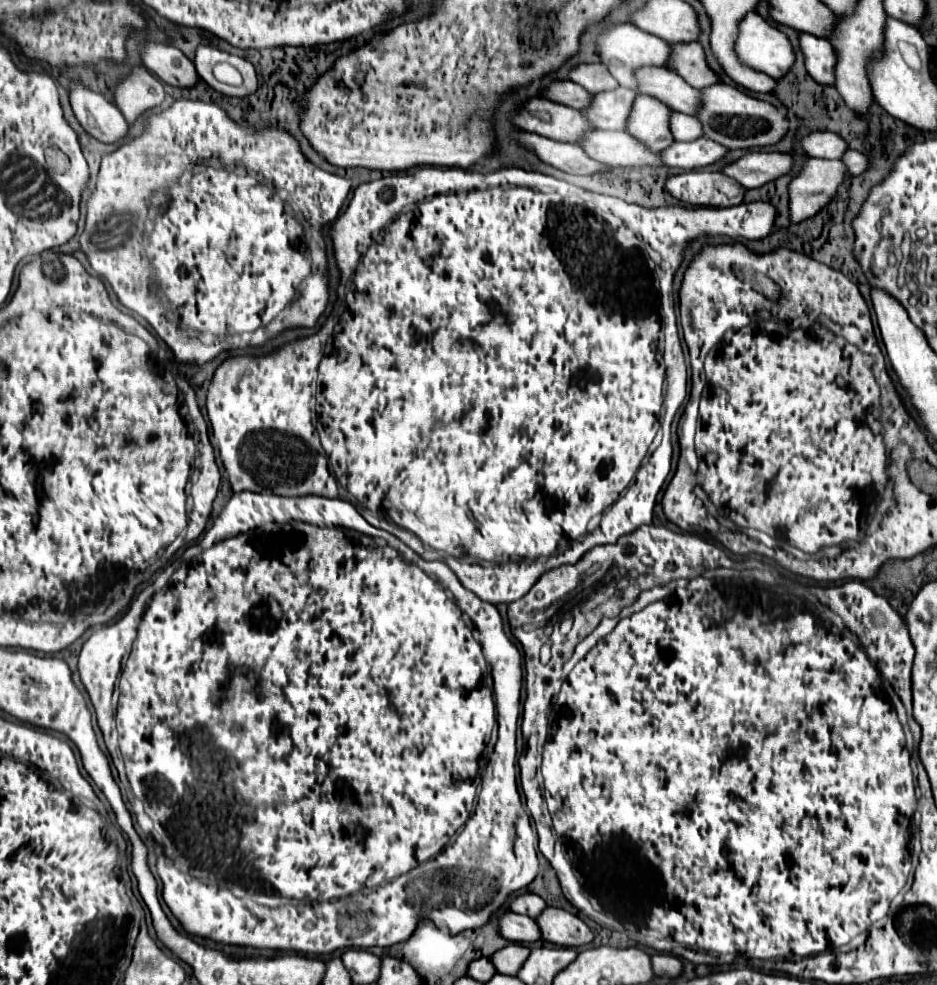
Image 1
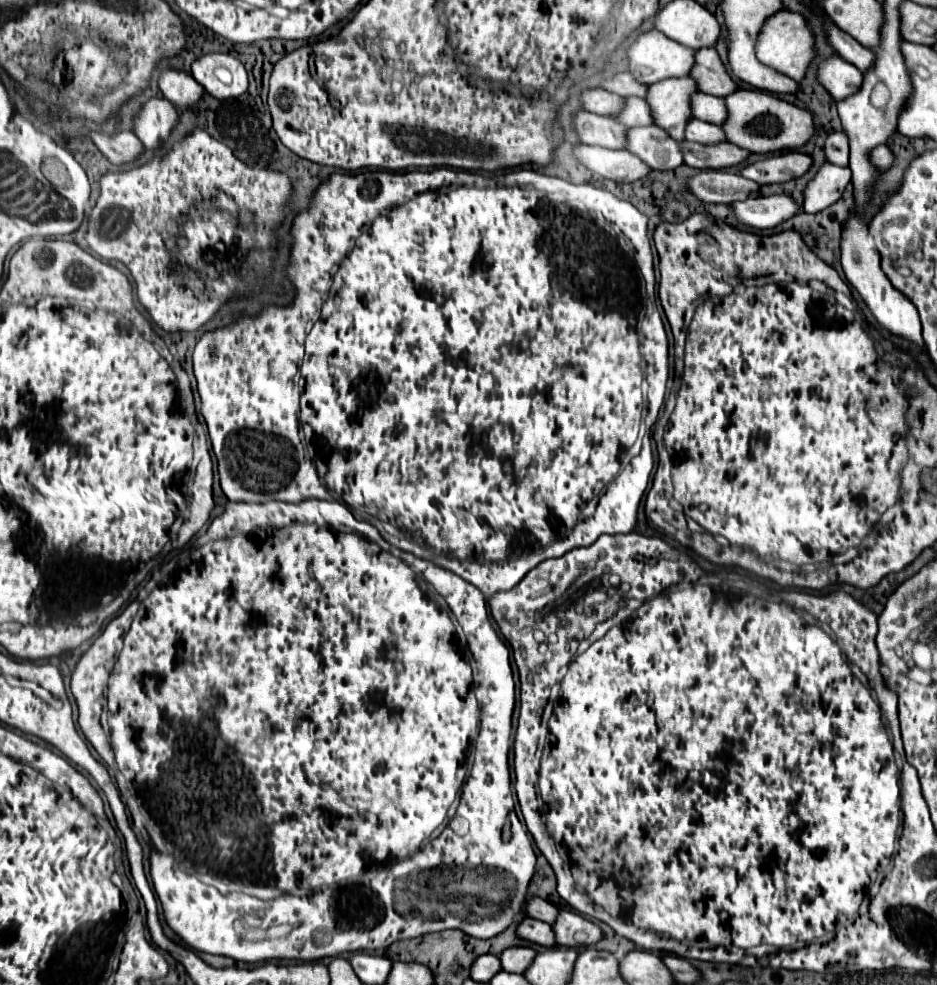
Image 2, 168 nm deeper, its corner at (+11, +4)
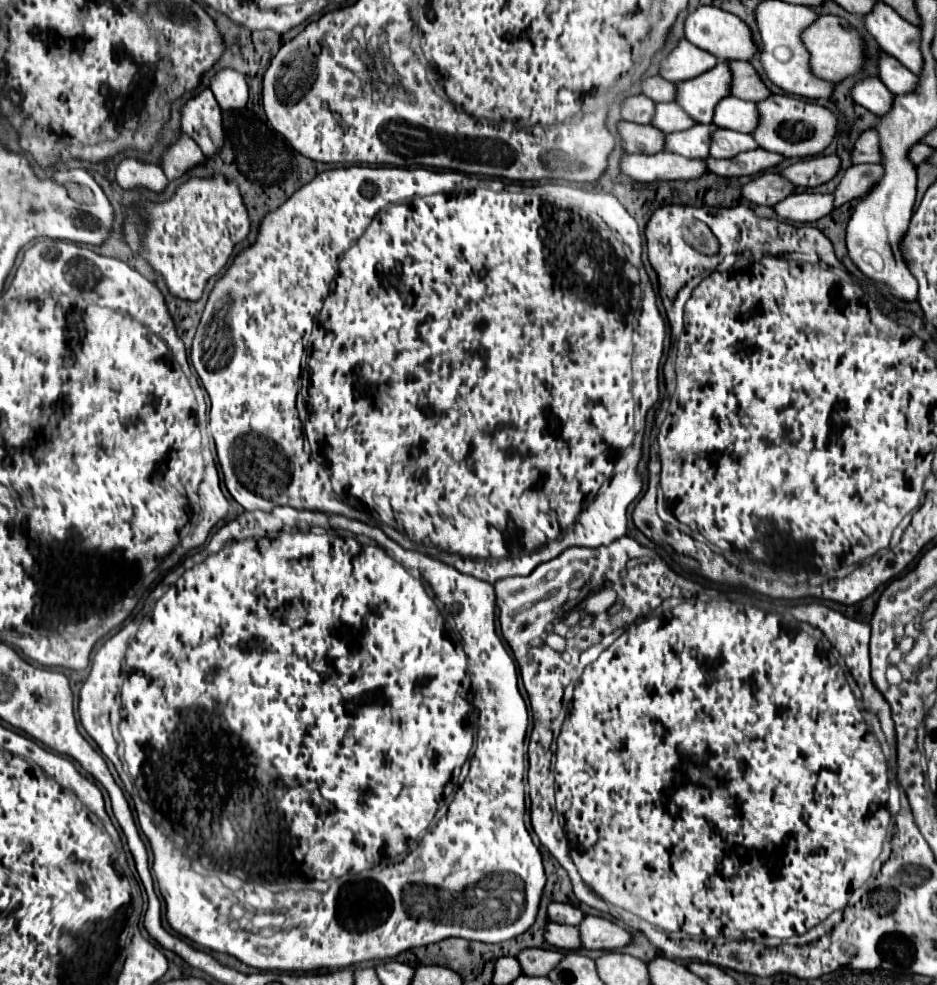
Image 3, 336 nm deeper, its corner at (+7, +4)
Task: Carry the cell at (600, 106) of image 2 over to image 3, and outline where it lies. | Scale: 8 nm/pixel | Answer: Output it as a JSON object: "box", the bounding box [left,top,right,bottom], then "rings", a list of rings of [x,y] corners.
{"box":[622,95,656,123],"rings":[[[636,95],[636,97],[628,97],[622,103],[622,117],[626,121],[632,123],[650,123],[652,121],[652,111],[654,111],[656,103],[652,99],[648,99],[646,95]]]}

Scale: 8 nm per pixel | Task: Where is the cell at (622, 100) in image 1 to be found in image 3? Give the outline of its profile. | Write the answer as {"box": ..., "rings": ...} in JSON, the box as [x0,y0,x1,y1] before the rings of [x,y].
{"box":[652,103,694,133],"rings":[[[658,103],[652,125],[660,127],[664,133],[684,131],[688,127],[694,127],[692,119],[688,119],[688,115],[684,115],[684,111],[680,111],[678,103]]]}

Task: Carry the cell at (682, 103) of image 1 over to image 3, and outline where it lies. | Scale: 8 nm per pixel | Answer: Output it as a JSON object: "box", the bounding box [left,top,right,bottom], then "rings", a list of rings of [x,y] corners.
{"box":[714,95,756,133],"rings":[[[732,95],[722,99],[714,113],[714,125],[740,133],[756,131],[756,103],[742,101]]]}

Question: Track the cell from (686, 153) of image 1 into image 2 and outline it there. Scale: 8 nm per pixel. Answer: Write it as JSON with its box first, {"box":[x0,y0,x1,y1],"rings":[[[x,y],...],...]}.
{"box":[680,141,748,169],"rings":[[[728,141],[716,145],[702,145],[702,143],[680,143],[684,163],[694,169],[724,169],[738,165],[742,159],[748,157],[746,149],[740,149]]]}

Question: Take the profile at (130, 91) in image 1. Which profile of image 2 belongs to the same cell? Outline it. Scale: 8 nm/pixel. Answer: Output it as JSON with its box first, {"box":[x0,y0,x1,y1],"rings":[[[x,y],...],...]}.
{"box":[132,97,178,149],"rings":[[[150,97],[134,115],[132,129],[146,149],[156,149],[160,141],[168,137],[176,119],[178,113],[170,101],[164,97]]]}

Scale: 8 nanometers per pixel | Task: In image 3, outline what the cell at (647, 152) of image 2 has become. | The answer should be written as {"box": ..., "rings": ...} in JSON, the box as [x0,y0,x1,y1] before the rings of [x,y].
{"box":[666,125,716,159],"rings":[[[694,125],[686,131],[676,131],[666,135],[666,149],[688,159],[708,157],[710,155],[710,139],[716,125]]]}

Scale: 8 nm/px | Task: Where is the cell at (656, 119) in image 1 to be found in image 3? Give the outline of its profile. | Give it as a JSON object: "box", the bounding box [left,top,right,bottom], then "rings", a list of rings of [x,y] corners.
{"box":[676,63,732,123],"rings":[[[718,63],[714,69],[702,73],[696,79],[678,83],[678,99],[676,103],[696,121],[696,123],[712,123],[712,115],[716,103],[728,97],[728,87],[732,85],[732,71],[728,71],[728,63]]]}

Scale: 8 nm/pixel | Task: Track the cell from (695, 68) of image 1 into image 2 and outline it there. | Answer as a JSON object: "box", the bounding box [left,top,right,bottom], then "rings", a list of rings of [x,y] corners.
{"box":[688,47,738,97],"rings":[[[702,47],[694,53],[694,67],[690,69],[688,77],[696,81],[698,91],[716,97],[730,95],[732,91],[738,89],[712,47]]]}

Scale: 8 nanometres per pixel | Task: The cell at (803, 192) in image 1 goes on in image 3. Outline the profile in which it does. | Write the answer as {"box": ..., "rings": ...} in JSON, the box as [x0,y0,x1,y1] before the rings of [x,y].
{"box":[834,165,884,207],"rings":[[[852,165],[844,173],[842,183],[834,193],[834,205],[840,207],[848,201],[860,199],[860,195],[864,195],[864,191],[868,191],[868,187],[872,187],[872,183],[880,179],[880,175],[884,175],[884,171],[880,171],[880,165]]]}

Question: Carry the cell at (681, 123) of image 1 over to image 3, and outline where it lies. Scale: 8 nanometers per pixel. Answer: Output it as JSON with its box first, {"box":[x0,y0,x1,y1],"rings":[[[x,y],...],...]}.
{"box":[710,129,760,159],"rings":[[[718,129],[712,135],[712,145],[710,145],[710,155],[714,159],[732,159],[738,153],[758,149],[760,145],[752,141],[752,135],[730,131],[730,129]]]}

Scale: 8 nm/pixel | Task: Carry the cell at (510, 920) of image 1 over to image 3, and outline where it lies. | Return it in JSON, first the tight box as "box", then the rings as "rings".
{"box":[544,923,582,951],"rings":[[[548,923],[544,937],[546,937],[546,941],[550,945],[554,945],[558,949],[564,949],[564,951],[578,951],[582,947],[582,943],[580,943],[580,929],[572,927],[572,925]]]}

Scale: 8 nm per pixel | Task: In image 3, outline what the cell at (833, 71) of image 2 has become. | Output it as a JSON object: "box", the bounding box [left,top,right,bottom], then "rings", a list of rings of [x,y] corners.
{"box":[852,77,892,117],"rings":[[[870,77],[856,83],[852,89],[852,97],[858,105],[866,107],[878,117],[886,115],[888,109],[892,111],[892,93],[888,91],[888,87],[884,87],[884,83],[880,83],[878,77]]]}

